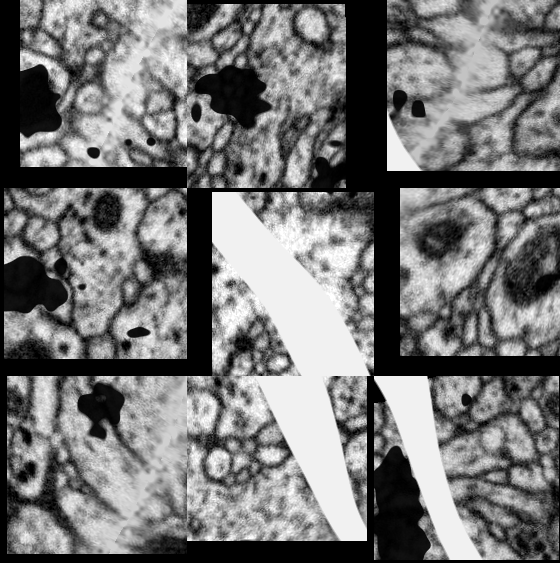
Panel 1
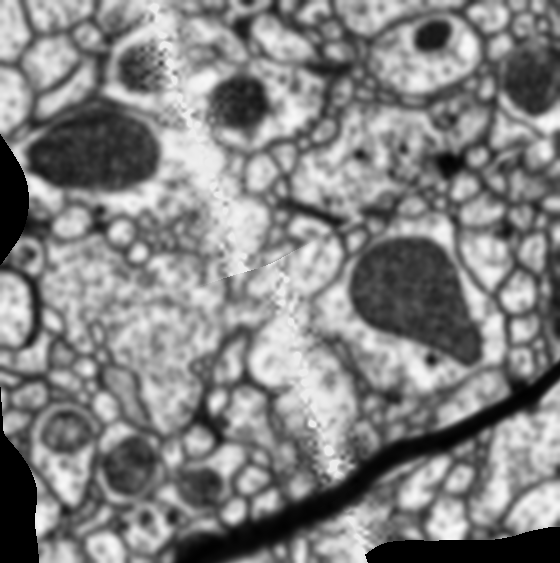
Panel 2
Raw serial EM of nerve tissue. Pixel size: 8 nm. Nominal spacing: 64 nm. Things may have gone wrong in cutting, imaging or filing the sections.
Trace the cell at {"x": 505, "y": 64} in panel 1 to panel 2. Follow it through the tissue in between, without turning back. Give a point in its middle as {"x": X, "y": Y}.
{"x": 316, "y": 256}

